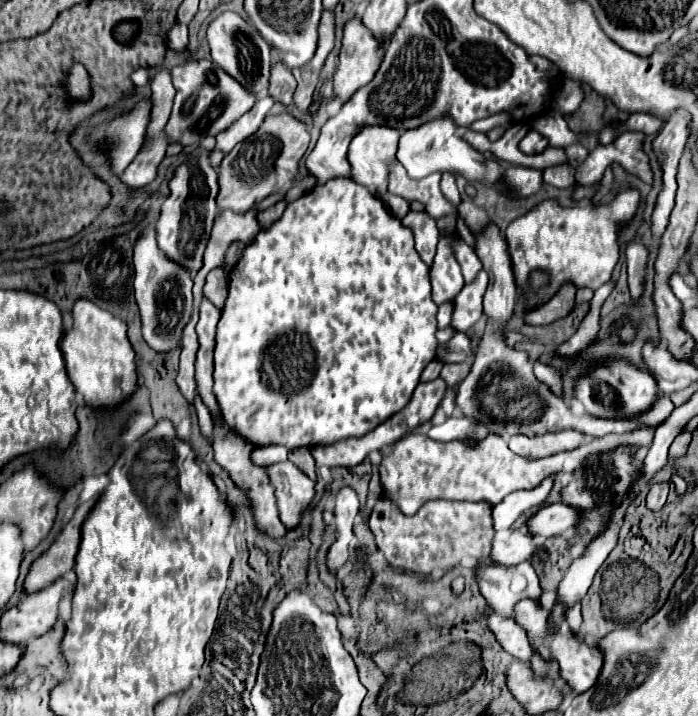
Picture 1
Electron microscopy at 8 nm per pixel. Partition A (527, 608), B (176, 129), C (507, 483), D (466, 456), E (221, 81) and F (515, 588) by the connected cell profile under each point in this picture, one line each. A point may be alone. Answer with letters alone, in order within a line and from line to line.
A
B E
C D
F

